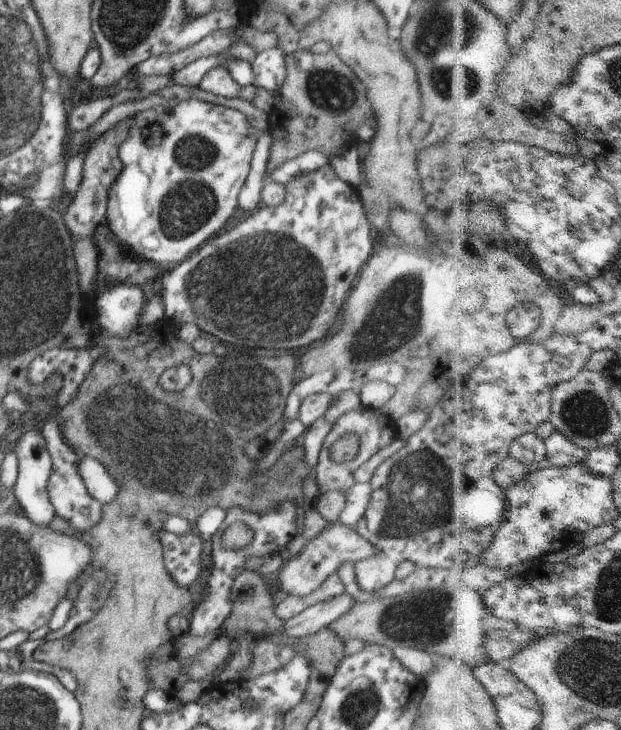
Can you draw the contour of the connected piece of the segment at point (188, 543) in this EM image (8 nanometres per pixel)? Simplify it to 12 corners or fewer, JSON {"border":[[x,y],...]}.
{"border":[[162,529],[165,567],[179,587],[204,574],[204,537]]}

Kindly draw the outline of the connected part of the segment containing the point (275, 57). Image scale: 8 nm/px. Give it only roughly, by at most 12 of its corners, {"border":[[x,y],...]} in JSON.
{"border":[[278,47],[251,63],[254,86],[278,94],[287,66]]}

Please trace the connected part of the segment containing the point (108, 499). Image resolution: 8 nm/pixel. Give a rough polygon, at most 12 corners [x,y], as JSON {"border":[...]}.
{"border":[[81,457],[79,473],[102,505],[118,496],[119,480],[99,460]]}

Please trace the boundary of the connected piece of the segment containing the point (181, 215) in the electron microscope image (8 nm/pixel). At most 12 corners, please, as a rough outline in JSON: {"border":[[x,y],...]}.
{"border":[[194,98],[133,116],[104,221],[179,265],[238,208],[259,130]]}

